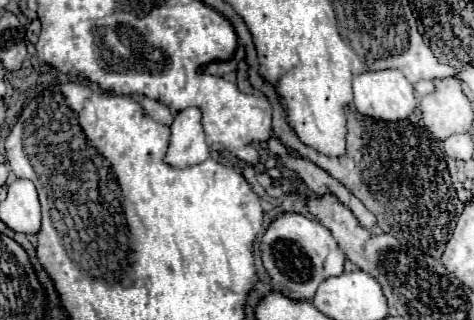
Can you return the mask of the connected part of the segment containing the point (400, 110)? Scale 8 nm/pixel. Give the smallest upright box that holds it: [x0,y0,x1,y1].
[354,69,418,121]

